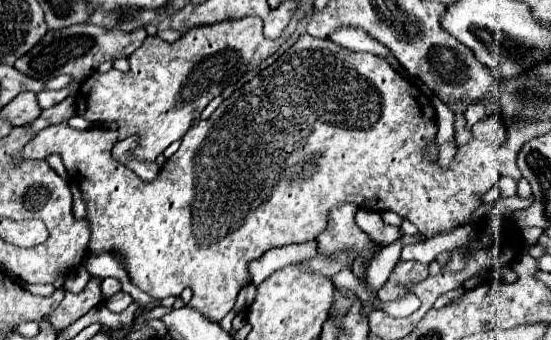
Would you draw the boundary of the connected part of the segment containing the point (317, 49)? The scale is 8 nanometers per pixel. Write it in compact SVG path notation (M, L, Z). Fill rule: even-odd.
M302 34L274 64L264 68L258 76L254 76L250 82L246 82L242 88L238 88L230 98L226 98L214 110L214 114L208 120L196 122L186 132L186 136L182 138L182 146L178 148L178 152L164 164L162 172L152 182L140 180L132 170L128 170L124 164L120 164L118 160L112 158L110 150L116 144L118 132L108 130L108 128L77 130L68 126L66 122L52 124L48 128L40 130L22 148L20 156L24 160L42 160L42 158L48 158L50 154L62 156L68 174L78 182L82 198L86 202L86 222L90 224L90 252L92 254L112 252L112 248L122 252L126 256L126 270L130 274L132 284L138 286L140 290L144 290L146 294L150 294L152 298L158 298L158 300L162 300L166 296L178 296L186 286L192 286L196 308L200 308L200 312L204 312L204 316L208 316L210 320L220 322L232 310L232 306L236 302L236 294L240 292L240 288L244 288L252 282L252 276L248 272L248 264L252 260L258 260L270 248L316 240L316 236L326 228L328 212L334 206L338 206L340 202L354 202L362 208L376 210L376 212L394 210L402 218L410 220L416 228L420 228L420 232L428 238L442 234L442 232L450 232L456 224L464 224L466 218L480 206L480 202L482 202L480 196L486 194L494 184L498 183L500 175L506 176L506 168L500 168L502 164L499 161L486 161L495 152L497 157L506 157L506 126L504 126L502 116L498 112L490 114L484 120L478 120L472 126L472 140L466 146L458 148L454 160L448 168L442 168L438 164L438 158L428 160L424 154L426 144L436 138L436 132L438 132L438 120L431 101L422 96L422 91L416 86L412 86L406 78L400 78L400 74L396 70L392 70L392 66L384 58L380 58L376 54L368 54L368 52L344 50L338 44L334 44L330 38L320 40L320 38L310 38L308 34Z

